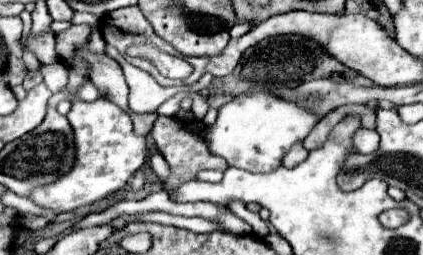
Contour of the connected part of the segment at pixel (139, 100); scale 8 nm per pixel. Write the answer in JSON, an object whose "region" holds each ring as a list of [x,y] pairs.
{"region":[[[107,45],[105,53],[107,53],[109,57],[113,57],[113,59],[121,65],[121,69],[123,69],[123,73],[125,73],[125,79],[127,79],[127,85],[129,85],[129,89],[131,89],[131,91],[129,91],[129,109],[135,111],[135,113],[157,111],[157,107],[159,107],[163,101],[167,101],[169,97],[173,97],[175,93],[179,93],[179,91],[201,91],[201,89],[205,89],[205,87],[211,83],[211,79],[213,79],[211,73],[205,73],[205,75],[203,75],[197,83],[193,83],[193,85],[161,87],[147,71],[143,71],[143,69],[131,65],[131,63],[127,63],[127,61],[123,59],[123,55],[121,55],[115,47]]]}

